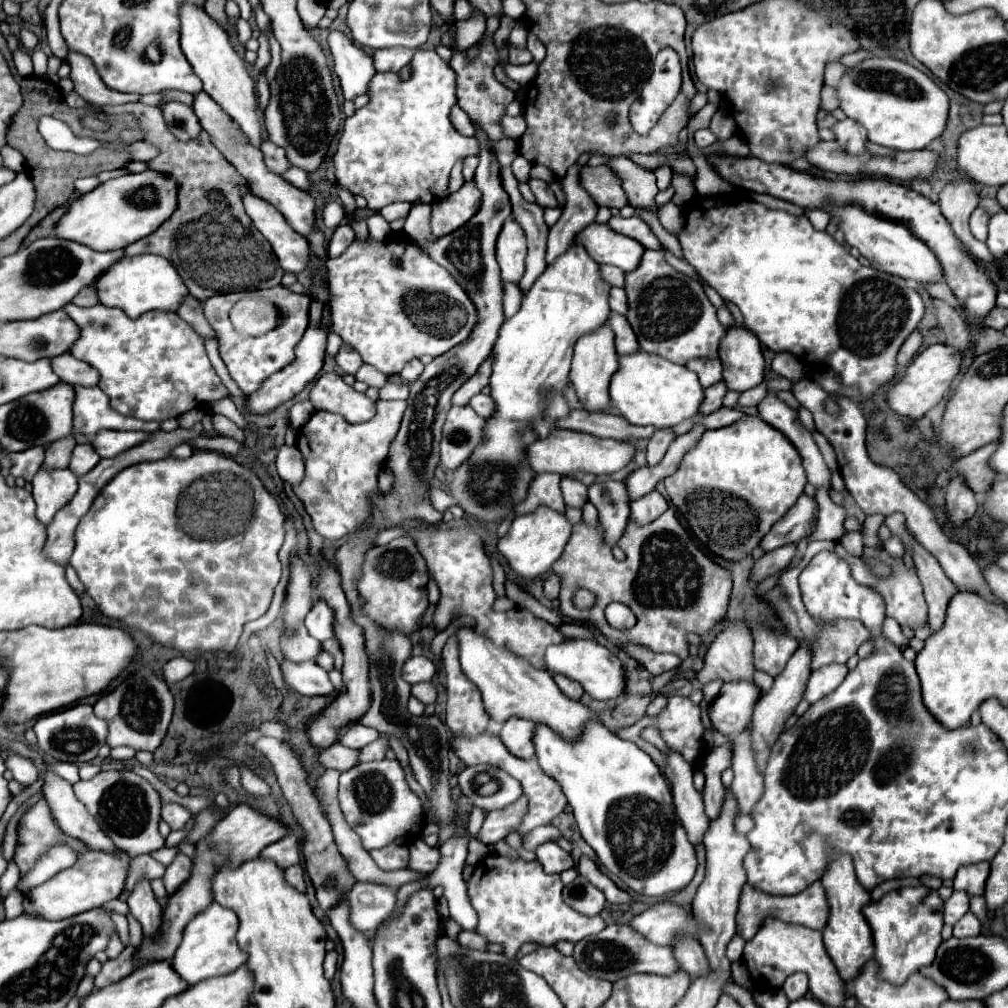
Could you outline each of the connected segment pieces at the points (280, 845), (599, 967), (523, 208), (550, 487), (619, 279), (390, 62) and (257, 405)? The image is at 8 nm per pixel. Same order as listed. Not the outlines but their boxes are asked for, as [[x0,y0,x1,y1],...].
[[262,835,300,869],[574,925,680,981],[500,167,548,293],[514,473,566,515],[600,265,626,287],[374,47,414,71],[246,325,328,413]]

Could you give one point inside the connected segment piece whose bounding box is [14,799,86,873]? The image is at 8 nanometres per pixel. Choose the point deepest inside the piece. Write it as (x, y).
(38, 832)

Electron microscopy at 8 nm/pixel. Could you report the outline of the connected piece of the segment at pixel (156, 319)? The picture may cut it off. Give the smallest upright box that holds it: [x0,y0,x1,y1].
[64,303,228,421]

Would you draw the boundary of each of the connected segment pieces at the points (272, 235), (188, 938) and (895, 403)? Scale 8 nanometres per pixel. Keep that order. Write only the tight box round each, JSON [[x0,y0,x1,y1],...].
[[244,195,310,273],[172,901,246,985],[886,345,962,419]]

